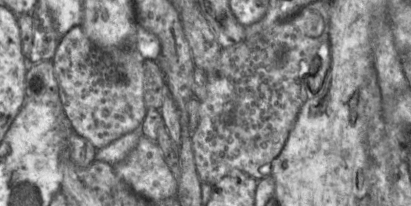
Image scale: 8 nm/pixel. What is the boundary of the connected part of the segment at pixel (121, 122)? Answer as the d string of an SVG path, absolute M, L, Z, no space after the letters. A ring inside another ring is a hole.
M81 25L70 29L61 38L52 62L63 110L73 132L100 149L140 128L147 113L144 61L135 48L103 51L90 41Z

